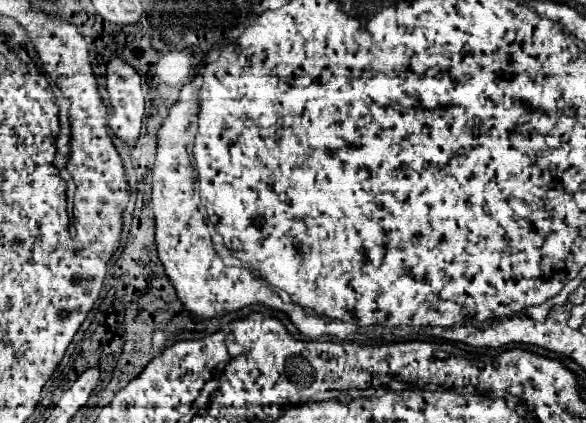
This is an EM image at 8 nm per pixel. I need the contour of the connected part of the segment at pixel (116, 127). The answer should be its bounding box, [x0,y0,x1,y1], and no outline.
[107,58,145,140]

